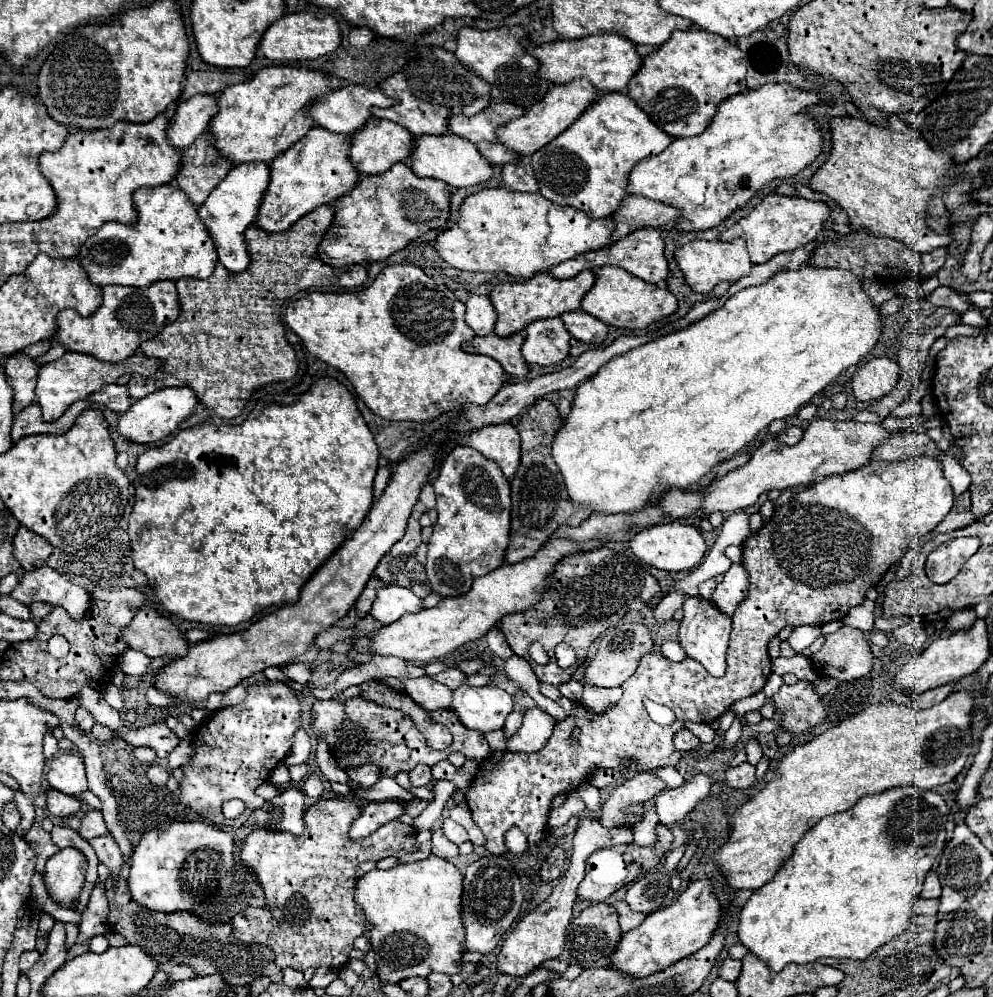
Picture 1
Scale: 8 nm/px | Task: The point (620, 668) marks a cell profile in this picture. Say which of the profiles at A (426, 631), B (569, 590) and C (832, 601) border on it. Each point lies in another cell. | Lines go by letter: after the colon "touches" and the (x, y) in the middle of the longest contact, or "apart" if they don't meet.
A: apart
B: touches (610, 626)
C: touches (638, 663)

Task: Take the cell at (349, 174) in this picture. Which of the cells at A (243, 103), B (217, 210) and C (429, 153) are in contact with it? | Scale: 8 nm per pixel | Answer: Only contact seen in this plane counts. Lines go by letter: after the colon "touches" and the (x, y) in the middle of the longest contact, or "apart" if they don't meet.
A: touches (292, 144)
B: touches (263, 193)
C: apart

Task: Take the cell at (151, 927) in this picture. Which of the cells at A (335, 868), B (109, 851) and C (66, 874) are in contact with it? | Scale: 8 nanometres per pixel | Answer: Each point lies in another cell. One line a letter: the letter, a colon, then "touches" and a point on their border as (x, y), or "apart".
A: touches (256, 943)
B: touches (119, 875)
C: apart

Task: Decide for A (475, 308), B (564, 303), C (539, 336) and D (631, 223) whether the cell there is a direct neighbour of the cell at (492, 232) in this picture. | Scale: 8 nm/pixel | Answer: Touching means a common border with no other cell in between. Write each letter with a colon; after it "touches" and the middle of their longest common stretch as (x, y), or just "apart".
A: apart
B: touches (534, 274)
C: apart
D: touches (611, 229)

